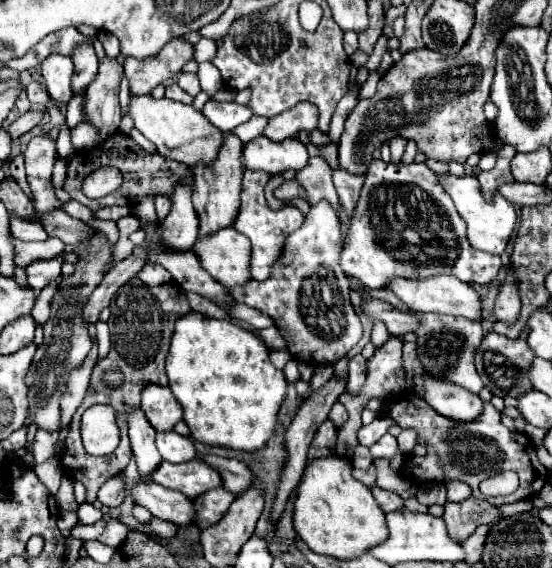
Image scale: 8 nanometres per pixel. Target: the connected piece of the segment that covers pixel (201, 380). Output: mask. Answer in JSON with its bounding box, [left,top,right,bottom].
[167,312,287,452]

